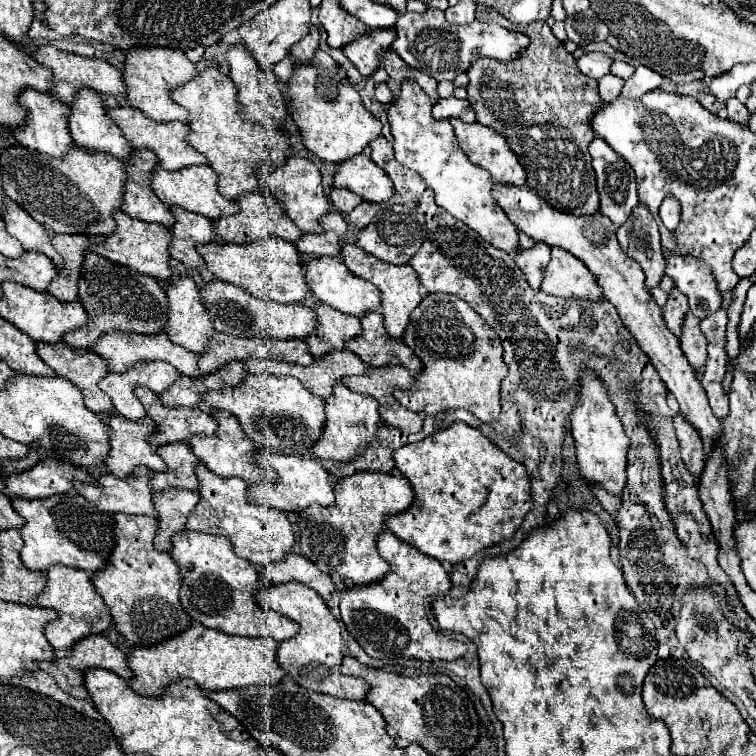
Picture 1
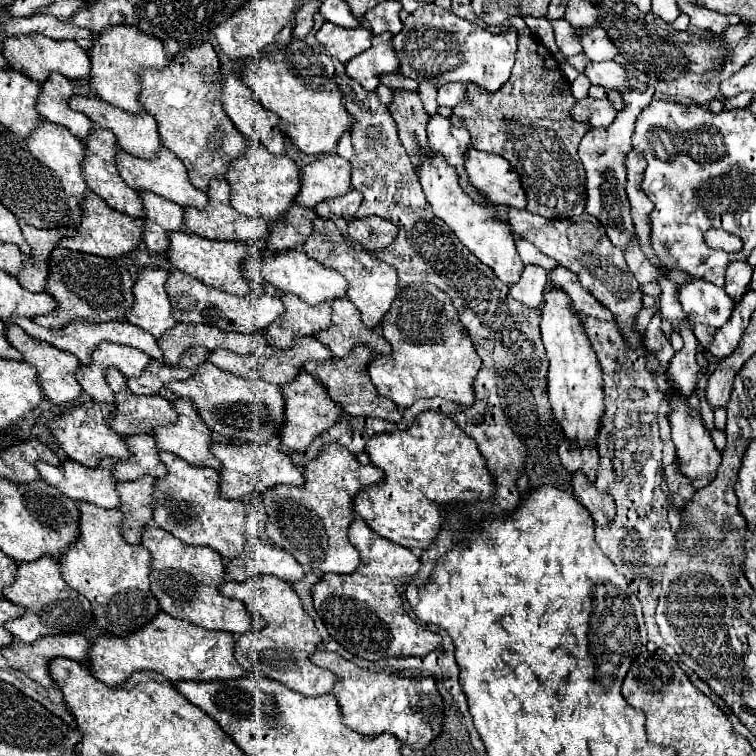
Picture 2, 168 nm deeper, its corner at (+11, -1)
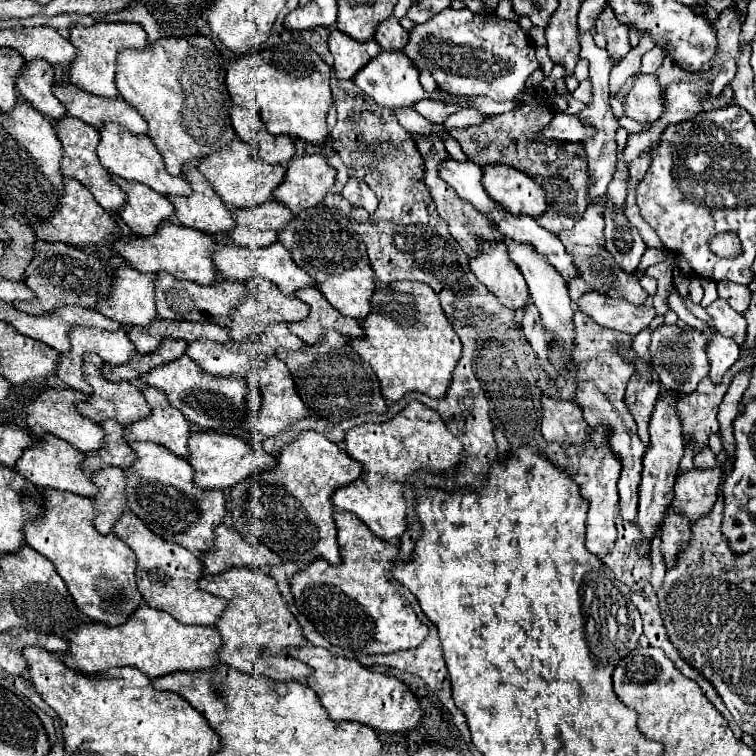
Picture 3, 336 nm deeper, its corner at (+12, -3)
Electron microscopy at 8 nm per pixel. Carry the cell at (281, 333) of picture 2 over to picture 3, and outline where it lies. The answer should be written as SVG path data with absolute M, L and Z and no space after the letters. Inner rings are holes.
M264 278L248 280L246 288L248 288L246 298L232 312L232 326L228 328L228 336L232 340L242 340L242 338L252 336L254 332L262 332L262 328L272 324L272 322L298 322L298 320L308 316L308 306L302 300L282 294L272 282L268 282Z

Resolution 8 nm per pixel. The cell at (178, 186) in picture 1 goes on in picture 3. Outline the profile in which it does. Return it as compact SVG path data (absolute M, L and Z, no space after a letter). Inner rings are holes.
M108 122L108 126L102 126L98 132L100 132L100 144L96 148L96 154L100 164L108 168L110 174L146 184L160 194L178 194L178 196L192 194L190 184L186 180L170 176L166 172L160 152L156 150L156 146L146 134L128 134L128 130L124 130L124 126L116 126L116 122Z

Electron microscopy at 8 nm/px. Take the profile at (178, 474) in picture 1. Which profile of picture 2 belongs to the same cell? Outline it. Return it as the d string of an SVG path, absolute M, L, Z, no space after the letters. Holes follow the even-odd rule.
M151 434L127 436L125 442L131 450L131 458L113 464L113 474L117 480L137 480L145 474L153 478L165 476L165 464L161 464L159 448Z

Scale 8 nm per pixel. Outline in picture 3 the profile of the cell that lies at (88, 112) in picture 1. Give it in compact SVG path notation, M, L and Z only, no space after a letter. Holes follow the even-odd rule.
M34 58L32 62L26 62L16 82L18 94L26 102L30 102L40 114L58 120L66 114L66 110L64 104L54 98L52 86L54 86L54 68L42 58L40 60Z

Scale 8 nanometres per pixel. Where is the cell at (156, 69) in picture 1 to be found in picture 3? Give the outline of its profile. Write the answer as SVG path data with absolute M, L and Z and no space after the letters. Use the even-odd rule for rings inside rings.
M96 22L92 26L74 24L70 28L70 42L76 48L76 58L70 66L70 82L104 98L116 98L118 90L114 84L116 74L116 54L122 48L144 48L148 46L148 36L138 24L128 22Z

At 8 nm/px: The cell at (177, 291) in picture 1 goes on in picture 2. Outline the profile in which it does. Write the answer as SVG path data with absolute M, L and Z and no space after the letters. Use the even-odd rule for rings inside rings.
M145 270L133 286L135 304L127 312L127 322L147 330L157 340L177 324L165 292L167 276L165 270Z

